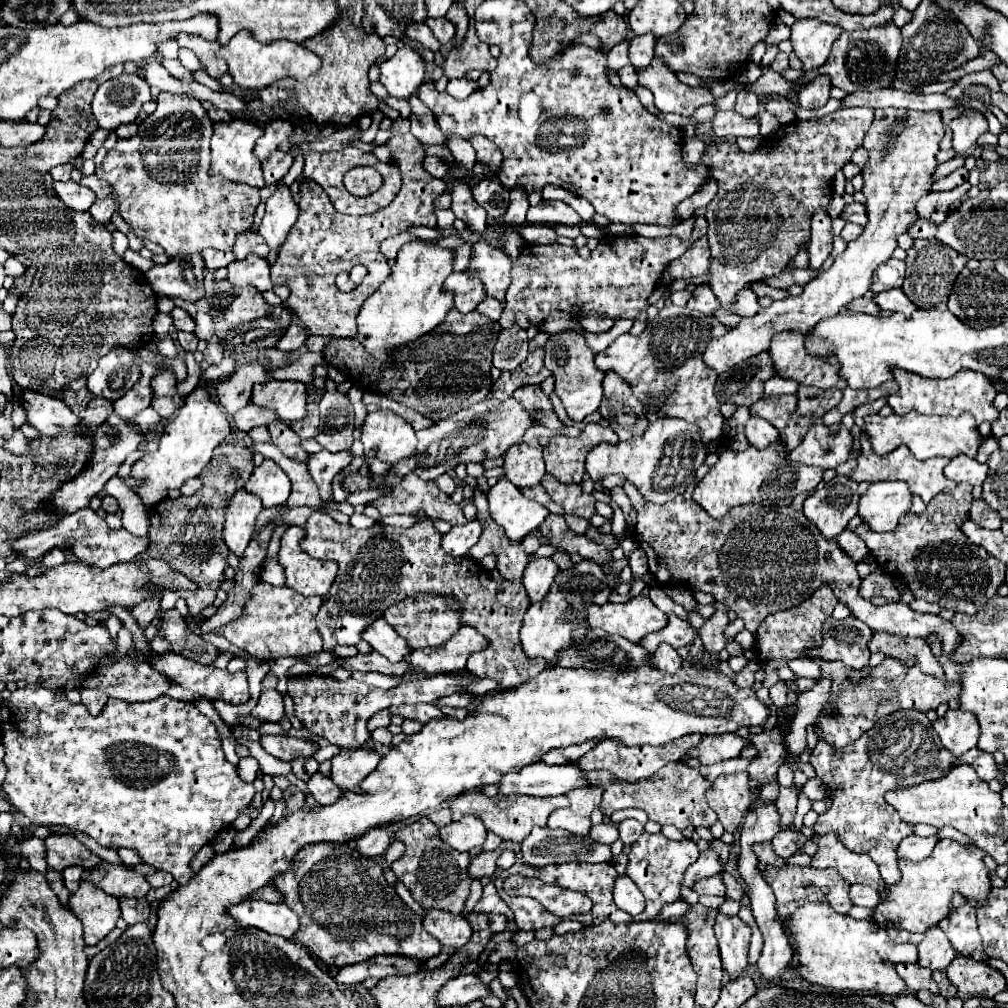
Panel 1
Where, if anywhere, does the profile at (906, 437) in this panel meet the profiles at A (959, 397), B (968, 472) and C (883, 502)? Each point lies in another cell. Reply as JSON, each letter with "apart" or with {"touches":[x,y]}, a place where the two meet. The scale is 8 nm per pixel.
{"A":{"touches":[940,414]},"B":{"touches":[964,455]},"C":"apart"}

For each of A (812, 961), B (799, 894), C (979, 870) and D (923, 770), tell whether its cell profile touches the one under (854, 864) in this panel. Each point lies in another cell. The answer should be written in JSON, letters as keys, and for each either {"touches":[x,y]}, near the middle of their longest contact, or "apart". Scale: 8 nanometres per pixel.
{"A":"apart","B":{"touches":[826,868]},"C":{"touches":[886,893]},"D":{"touches":[855,852]}}

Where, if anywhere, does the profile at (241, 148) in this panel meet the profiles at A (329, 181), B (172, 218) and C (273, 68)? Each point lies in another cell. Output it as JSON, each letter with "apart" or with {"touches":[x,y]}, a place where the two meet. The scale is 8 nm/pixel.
{"A":"apart","B":{"touches":[221,175]},"C":"apart"}

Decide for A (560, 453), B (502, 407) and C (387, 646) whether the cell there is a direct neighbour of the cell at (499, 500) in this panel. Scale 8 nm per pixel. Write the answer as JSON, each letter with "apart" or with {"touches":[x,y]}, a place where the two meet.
{"A":"apart","B":"apart","C":"apart"}

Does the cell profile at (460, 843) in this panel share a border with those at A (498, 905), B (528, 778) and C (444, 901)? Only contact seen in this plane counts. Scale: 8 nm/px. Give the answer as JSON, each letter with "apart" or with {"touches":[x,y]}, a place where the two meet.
{"A":"apart","B":"apart","C":{"touches":[449,844]}}

